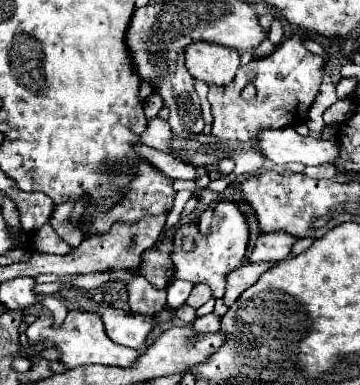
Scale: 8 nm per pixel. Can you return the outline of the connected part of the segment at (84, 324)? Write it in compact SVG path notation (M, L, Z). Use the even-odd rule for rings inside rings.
M71 309L63 321L63 325L53 325L53 315L43 313L37 317L35 323L31 323L25 331L29 345L37 345L39 341L43 343L53 343L53 347L59 351L59 361L67 365L65 369L73 369L79 365L117 365L117 367L129 367L135 363L139 357L139 351L121 347L113 343L103 327L103 321L97 313L85 313L85 309Z

